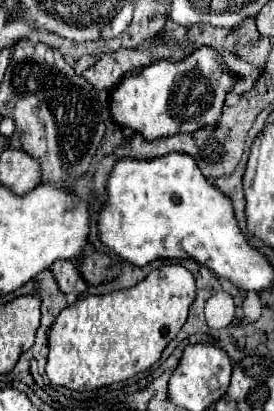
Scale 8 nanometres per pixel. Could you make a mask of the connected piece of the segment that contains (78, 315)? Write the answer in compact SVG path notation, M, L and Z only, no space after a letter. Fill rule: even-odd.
M168 264L158 270L152 270L142 282L132 288L116 290L104 296L86 296L76 304L64 308L56 322L50 328L48 336L48 364L46 374L52 384L76 390L90 392L114 382L124 382L160 360L162 350L170 340L176 338L180 328L188 318L188 310L196 298L196 280L190 270L180 264Z

